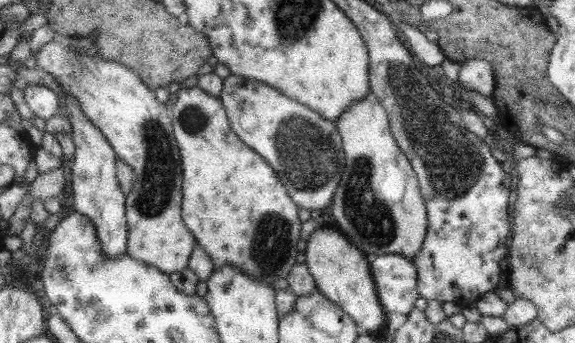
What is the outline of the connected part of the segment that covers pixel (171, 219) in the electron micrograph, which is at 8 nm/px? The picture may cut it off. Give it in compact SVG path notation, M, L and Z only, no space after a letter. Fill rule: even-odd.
M56 37L41 47L35 56L38 67L50 73L58 84L63 85L64 90L68 90L80 102L86 117L92 119L104 131L109 143L113 144L118 158L130 164L136 172L137 182L126 201L126 217L129 222L128 254L170 275L185 270L198 240L188 229L182 214L183 162L174 135L170 104L161 102L156 97L156 92L147 87L135 71L119 62L107 62L101 55L92 57L86 53L73 52L69 50L68 39Z

